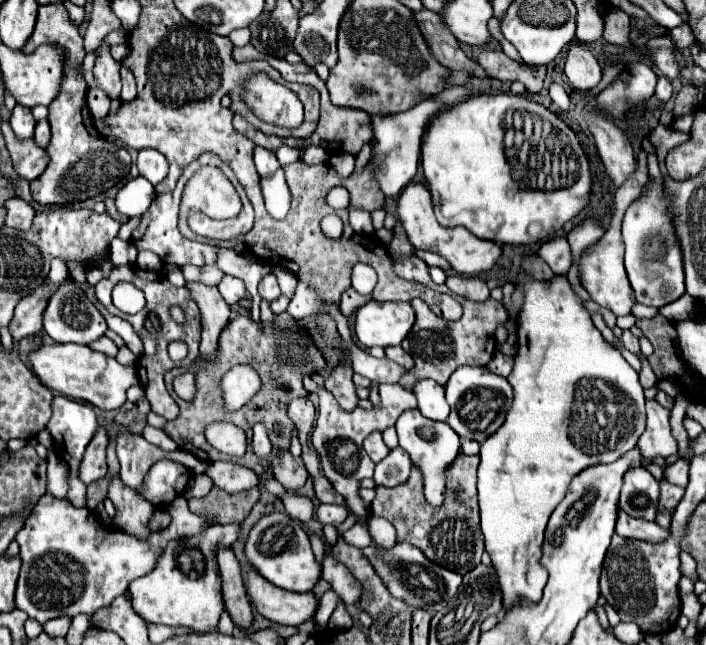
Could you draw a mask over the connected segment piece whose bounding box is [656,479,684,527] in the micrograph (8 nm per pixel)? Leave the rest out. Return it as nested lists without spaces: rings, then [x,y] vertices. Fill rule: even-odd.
[[[662,479],[662,483],[660,483],[660,503],[658,503],[658,511],[656,511],[656,523],[660,527],[670,527],[672,513],[674,513],[678,501],[682,499],[682,495],[684,495],[682,487],[670,485],[666,479]]]

